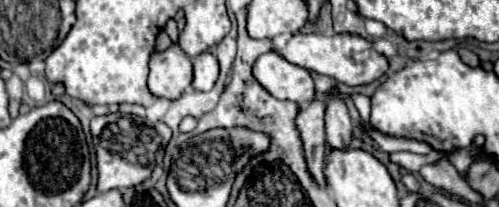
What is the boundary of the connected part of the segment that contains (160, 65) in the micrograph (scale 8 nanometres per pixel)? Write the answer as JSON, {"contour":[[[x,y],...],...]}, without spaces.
{"contour":[[[171,44],[165,52],[153,54],[149,62],[149,92],[155,98],[177,100],[193,82],[191,58],[179,44]]]}

